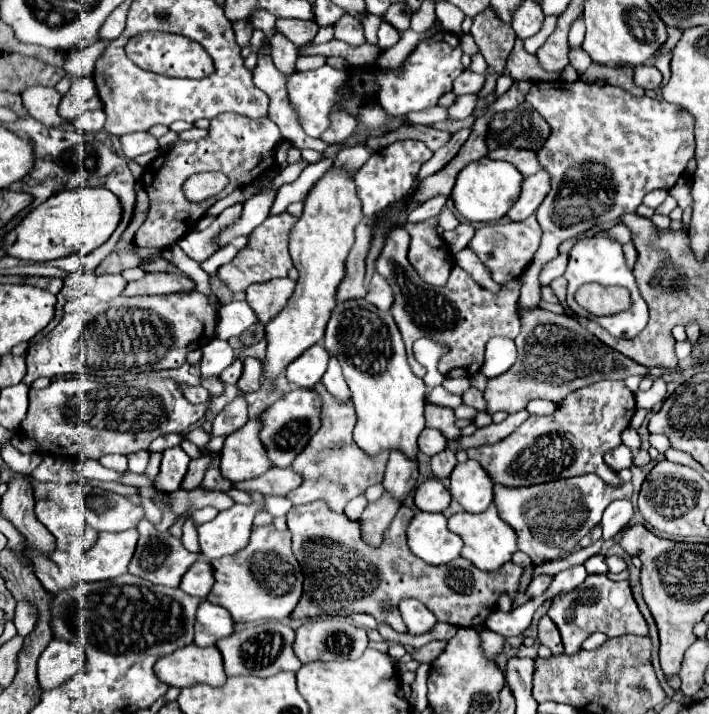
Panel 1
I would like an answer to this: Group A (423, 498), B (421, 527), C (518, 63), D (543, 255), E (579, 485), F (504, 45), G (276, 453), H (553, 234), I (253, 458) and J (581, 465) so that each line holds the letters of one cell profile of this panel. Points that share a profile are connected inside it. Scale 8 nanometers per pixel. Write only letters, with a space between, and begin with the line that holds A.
A
B
C
D H
E
F
G
I
J

